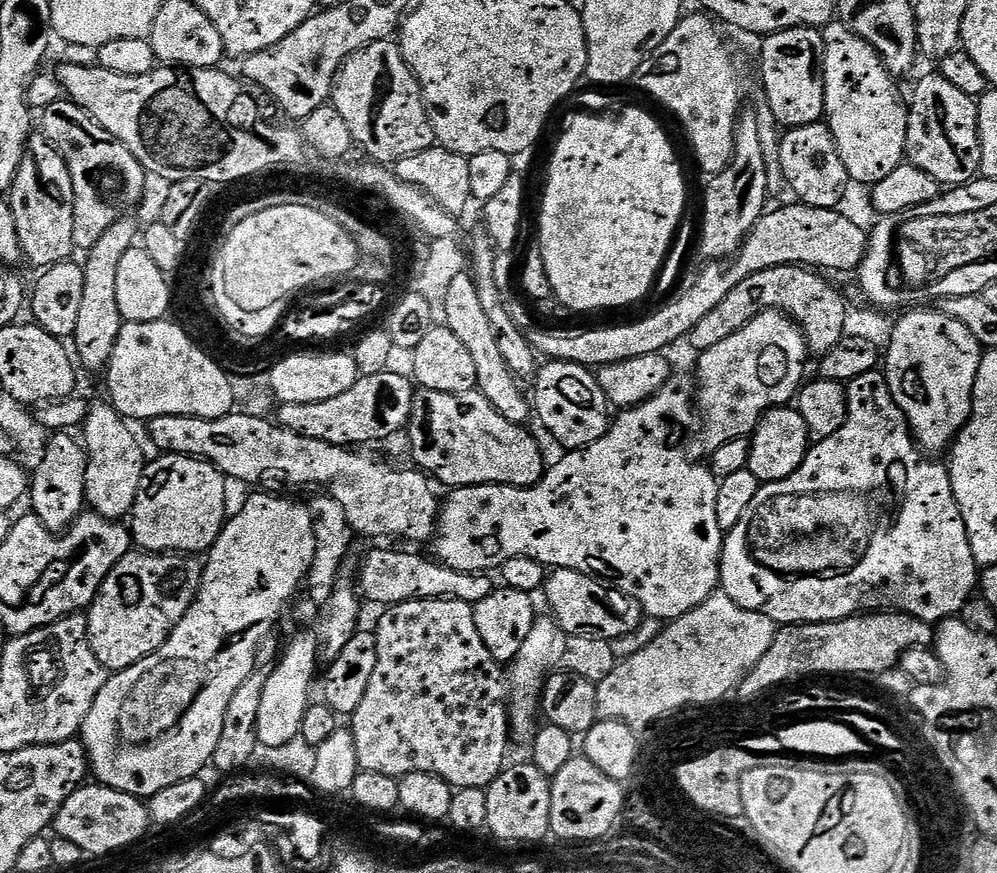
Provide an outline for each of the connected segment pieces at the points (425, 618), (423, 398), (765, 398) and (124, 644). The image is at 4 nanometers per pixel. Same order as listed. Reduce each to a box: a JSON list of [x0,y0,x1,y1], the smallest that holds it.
[[350,600,510,789],[406,388,546,489],[694,312,810,449],[87,550,204,674]]

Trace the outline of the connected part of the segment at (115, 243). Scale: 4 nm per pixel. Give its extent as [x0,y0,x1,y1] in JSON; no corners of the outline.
[74,215,138,372]

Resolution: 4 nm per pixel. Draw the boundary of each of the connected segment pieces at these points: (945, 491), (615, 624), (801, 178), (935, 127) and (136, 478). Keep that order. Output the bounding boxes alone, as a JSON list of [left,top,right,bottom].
[[720,370,978,626],[546,568,645,641],[781,122,850,209],[905,72,981,187],[82,402,146,522]]

